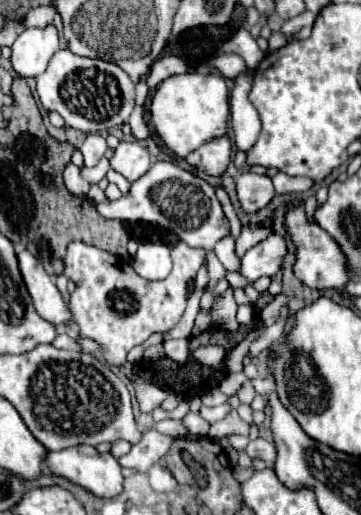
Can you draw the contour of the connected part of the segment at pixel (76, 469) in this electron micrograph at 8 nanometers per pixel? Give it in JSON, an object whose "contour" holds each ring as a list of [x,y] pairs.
{"contour":[[[75,445],[75,447],[61,449],[61,451],[47,451],[47,455],[43,459],[43,467],[49,473],[67,477],[69,481],[85,487],[87,491],[91,491],[97,497],[117,497],[123,491],[123,475],[121,475],[121,467],[119,467],[117,459],[111,453],[101,455],[91,445]]]}

